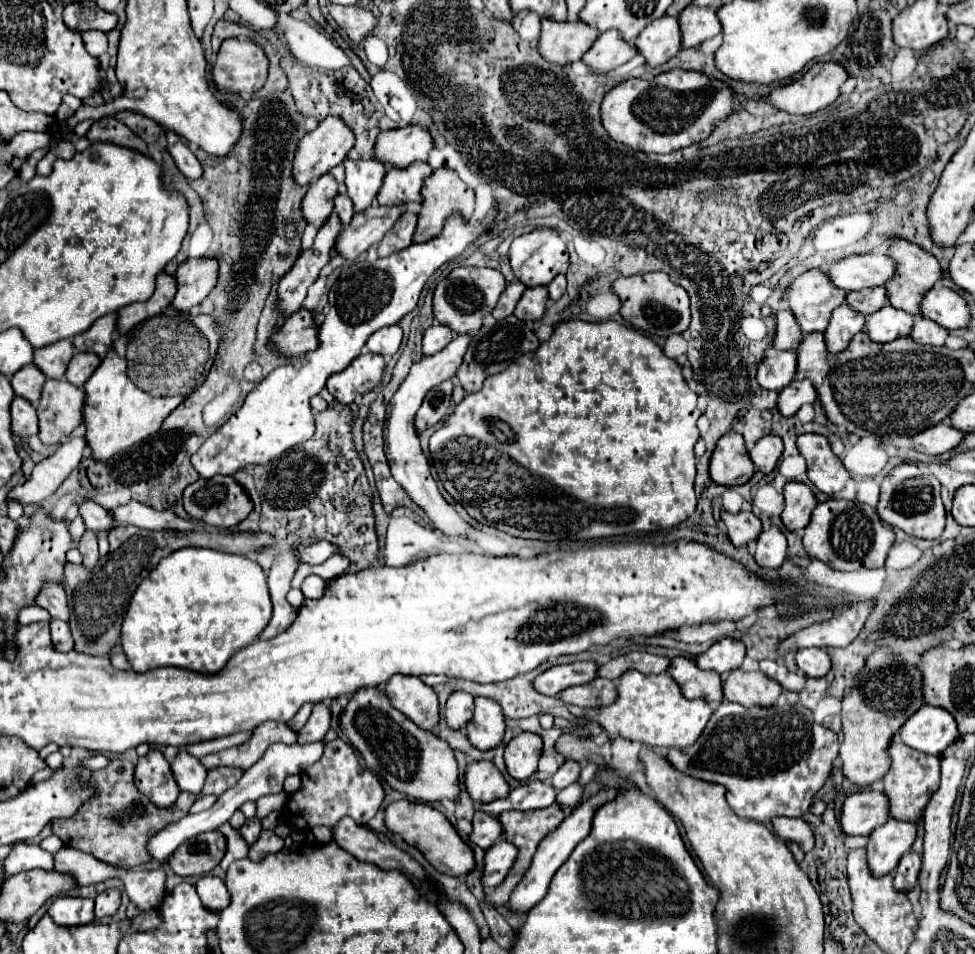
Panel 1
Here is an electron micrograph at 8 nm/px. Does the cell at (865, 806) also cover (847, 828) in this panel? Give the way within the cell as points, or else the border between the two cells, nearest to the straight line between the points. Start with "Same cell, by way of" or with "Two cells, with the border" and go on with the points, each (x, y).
Same cell, by way of (859, 816)

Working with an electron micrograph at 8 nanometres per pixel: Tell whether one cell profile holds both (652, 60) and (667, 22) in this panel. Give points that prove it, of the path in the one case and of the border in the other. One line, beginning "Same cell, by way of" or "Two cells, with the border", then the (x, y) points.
Same cell, by way of (665, 42)

